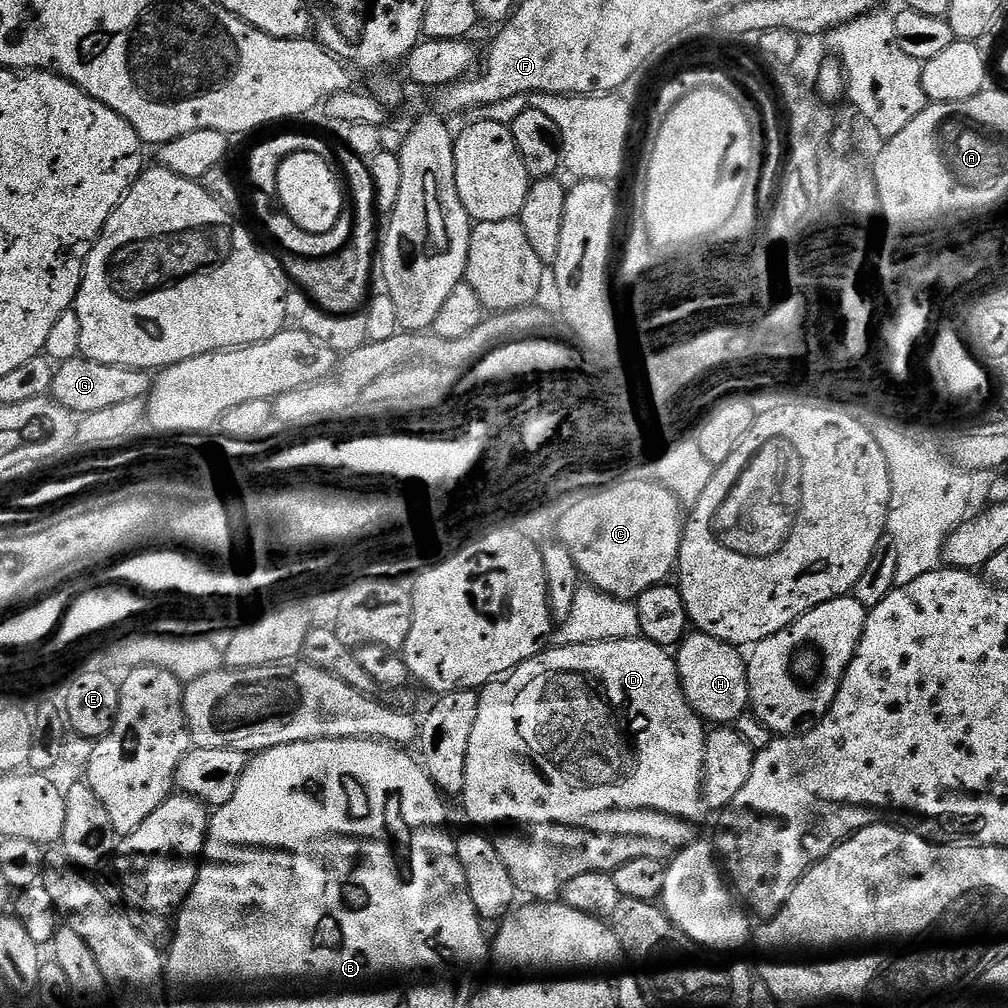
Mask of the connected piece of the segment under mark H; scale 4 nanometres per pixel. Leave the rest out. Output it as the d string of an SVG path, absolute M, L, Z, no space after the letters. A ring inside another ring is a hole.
M698 631L685 635L675 649L674 659L682 690L692 709L709 725L735 725L737 718L749 711L748 665L745 657L740 657L740 652L737 645L710 638L705 632Z

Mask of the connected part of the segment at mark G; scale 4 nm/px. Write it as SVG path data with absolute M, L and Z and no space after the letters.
M79 355L59 361L52 374L50 396L70 413L87 414L98 410L110 410L110 406L132 406L135 405L135 400L143 401L152 391L153 379L153 373L142 368L106 366L102 362L94 362Z

